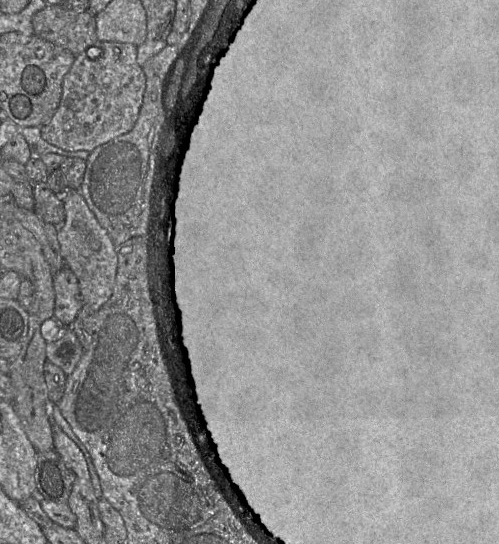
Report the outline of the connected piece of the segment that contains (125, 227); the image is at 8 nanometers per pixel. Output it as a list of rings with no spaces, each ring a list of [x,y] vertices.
[[[167,44],[145,62],[142,66],[146,78],[145,91],[133,128],[96,147],[86,160],[86,170],[79,191],[115,246],[132,237],[146,234],[156,144],[164,121],[162,86],[166,72],[180,50],[181,48]]]

